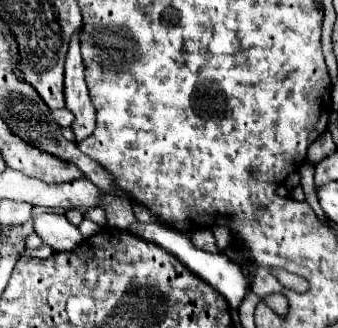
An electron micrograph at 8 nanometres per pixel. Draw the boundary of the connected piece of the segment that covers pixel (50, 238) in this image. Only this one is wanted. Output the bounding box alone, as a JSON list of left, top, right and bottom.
[33,212,83,252]

